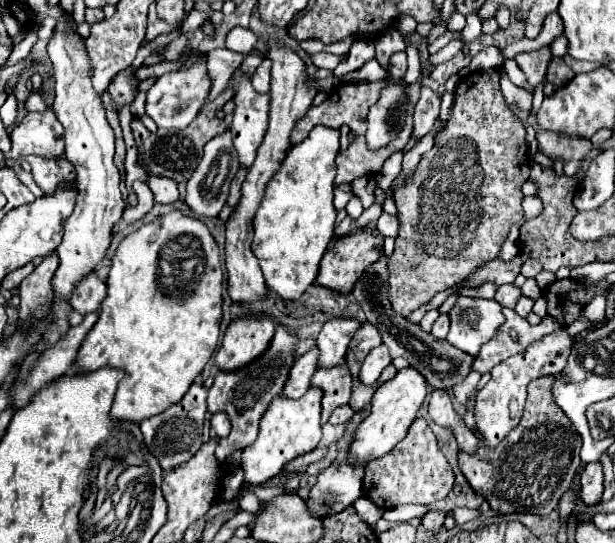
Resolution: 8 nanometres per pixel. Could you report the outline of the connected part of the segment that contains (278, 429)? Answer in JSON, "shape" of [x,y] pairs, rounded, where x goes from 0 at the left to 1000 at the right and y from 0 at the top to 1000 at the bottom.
{"shape":[[[507,715],[485,737],[446,733],[446,740],[439,744],[439,755],[433,755],[423,777],[423,796],[416,814],[393,832],[390,858],[397,866],[400,891],[410,891],[410,895],[429,891],[433,884],[446,880],[472,847],[494,840],[517,821],[524,807],[524,785],[517,777],[520,733],[524,726],[517,726],[517,718],[507,718]]]}

